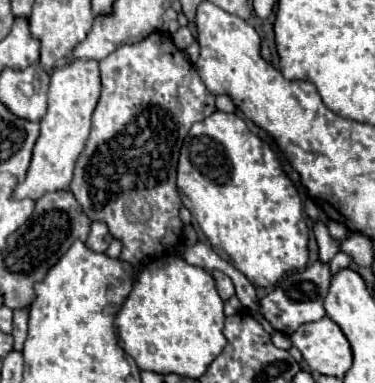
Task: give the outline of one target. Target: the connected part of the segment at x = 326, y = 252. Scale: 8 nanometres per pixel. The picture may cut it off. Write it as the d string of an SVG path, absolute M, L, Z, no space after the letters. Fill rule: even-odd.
M321 222L315 224L315 230L313 230L313 232L315 232L317 244L319 244L319 260L321 260L323 264L329 264L329 260L339 252L339 246L341 246L345 240L335 240L335 238L329 234L327 226L321 224Z

